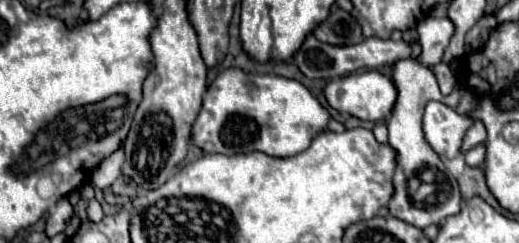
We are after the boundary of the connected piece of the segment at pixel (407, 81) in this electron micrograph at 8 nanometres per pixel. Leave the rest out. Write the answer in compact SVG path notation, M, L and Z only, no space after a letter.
M426 17L416 25L416 33L422 43L422 55L418 59L402 59L400 63L394 63L394 73L392 79L398 89L398 101L394 105L394 111L388 121L388 143L398 151L398 167L394 171L394 195L388 203L390 215L396 219L402 219L414 227L428 227L432 223L442 223L448 215L456 215L460 211L460 189L454 179L454 175L446 169L444 161L428 147L428 141L424 139L422 131L422 115L424 107L428 101L441 101L449 107L455 109L459 103L462 83L458 83L457 88L449 96L442 95L436 83L434 73L430 71L430 65L442 61L442 53L448 47L452 39L452 23L448 19L436 19L436 17Z

